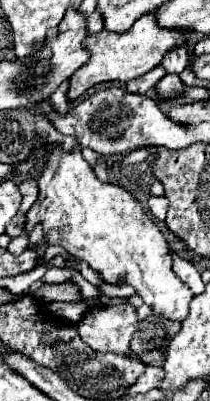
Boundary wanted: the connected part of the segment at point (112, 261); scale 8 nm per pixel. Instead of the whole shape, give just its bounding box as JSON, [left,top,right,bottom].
[25,140,191,320]

